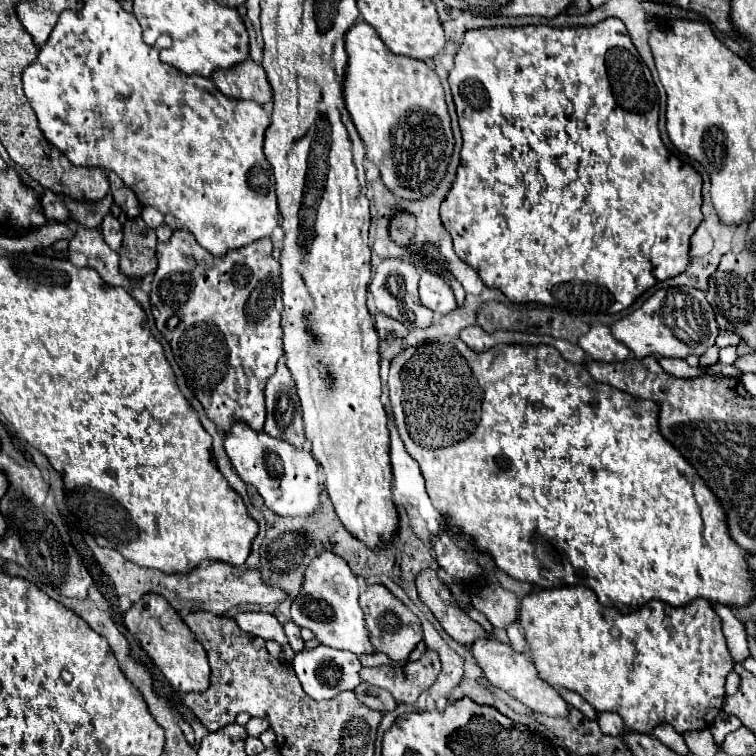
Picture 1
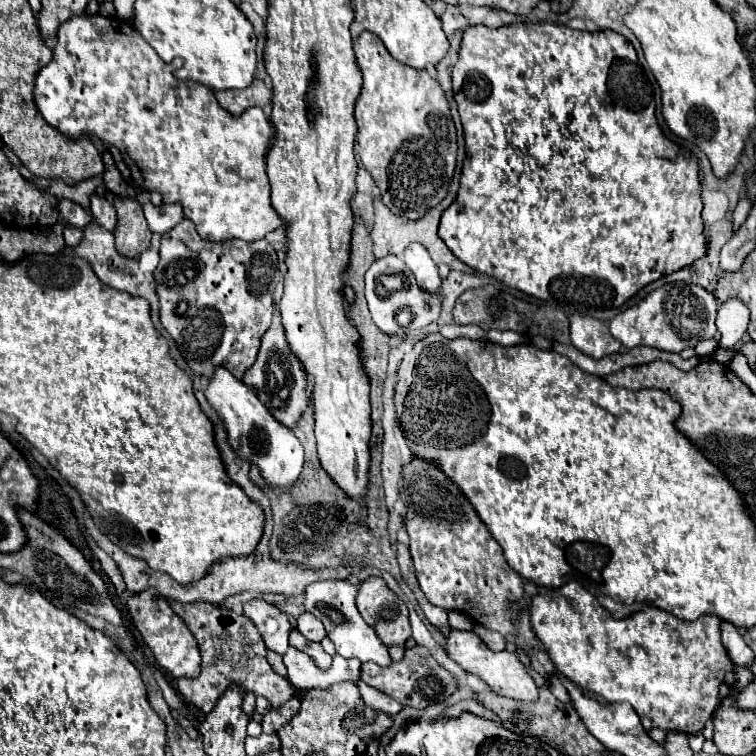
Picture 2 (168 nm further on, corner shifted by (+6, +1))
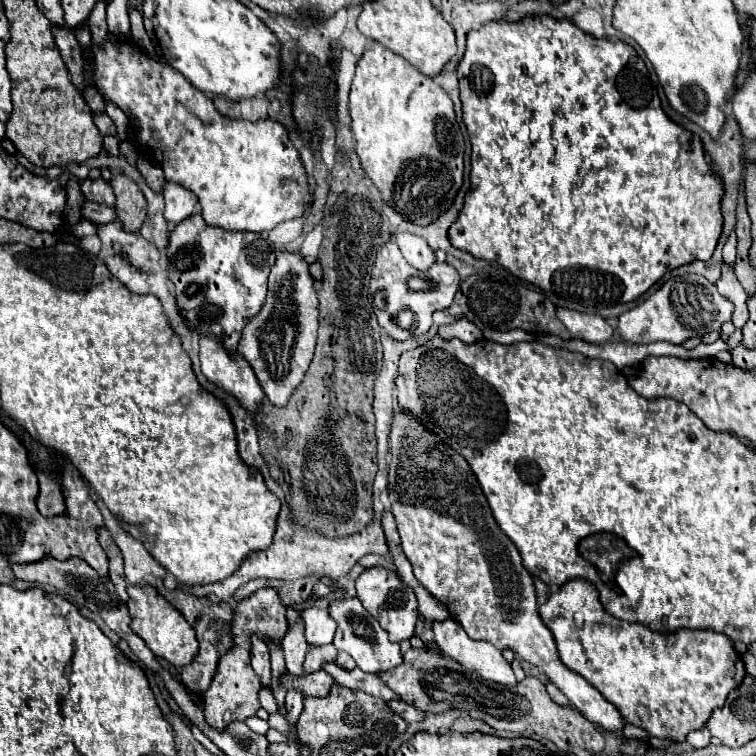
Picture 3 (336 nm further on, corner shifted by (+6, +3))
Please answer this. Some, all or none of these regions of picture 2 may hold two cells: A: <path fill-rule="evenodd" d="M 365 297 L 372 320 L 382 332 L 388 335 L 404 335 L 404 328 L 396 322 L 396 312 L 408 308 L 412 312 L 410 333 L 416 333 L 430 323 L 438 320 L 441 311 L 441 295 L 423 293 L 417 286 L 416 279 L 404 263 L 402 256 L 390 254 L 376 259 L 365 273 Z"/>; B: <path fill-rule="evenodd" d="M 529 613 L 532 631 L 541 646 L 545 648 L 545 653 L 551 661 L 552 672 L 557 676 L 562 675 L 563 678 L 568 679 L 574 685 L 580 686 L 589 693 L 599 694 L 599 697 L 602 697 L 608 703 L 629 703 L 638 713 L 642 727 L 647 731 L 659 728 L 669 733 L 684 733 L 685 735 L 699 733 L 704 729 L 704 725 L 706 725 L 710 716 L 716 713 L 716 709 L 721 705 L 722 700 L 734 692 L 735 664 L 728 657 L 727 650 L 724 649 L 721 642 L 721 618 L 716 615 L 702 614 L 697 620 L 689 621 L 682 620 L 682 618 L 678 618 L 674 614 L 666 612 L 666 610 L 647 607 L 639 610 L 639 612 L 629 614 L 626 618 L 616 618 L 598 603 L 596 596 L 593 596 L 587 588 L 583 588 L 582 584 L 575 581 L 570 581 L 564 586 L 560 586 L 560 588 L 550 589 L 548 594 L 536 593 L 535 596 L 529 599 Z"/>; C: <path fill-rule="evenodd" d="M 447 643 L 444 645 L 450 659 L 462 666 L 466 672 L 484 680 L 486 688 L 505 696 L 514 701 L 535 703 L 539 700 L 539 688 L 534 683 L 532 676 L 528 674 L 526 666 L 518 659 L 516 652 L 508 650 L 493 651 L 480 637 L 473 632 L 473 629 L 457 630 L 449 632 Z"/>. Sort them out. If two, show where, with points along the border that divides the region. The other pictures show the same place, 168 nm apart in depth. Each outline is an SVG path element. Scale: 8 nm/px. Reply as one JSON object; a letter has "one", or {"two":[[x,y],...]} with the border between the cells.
{"A":"one","B":"one","C":"one"}

